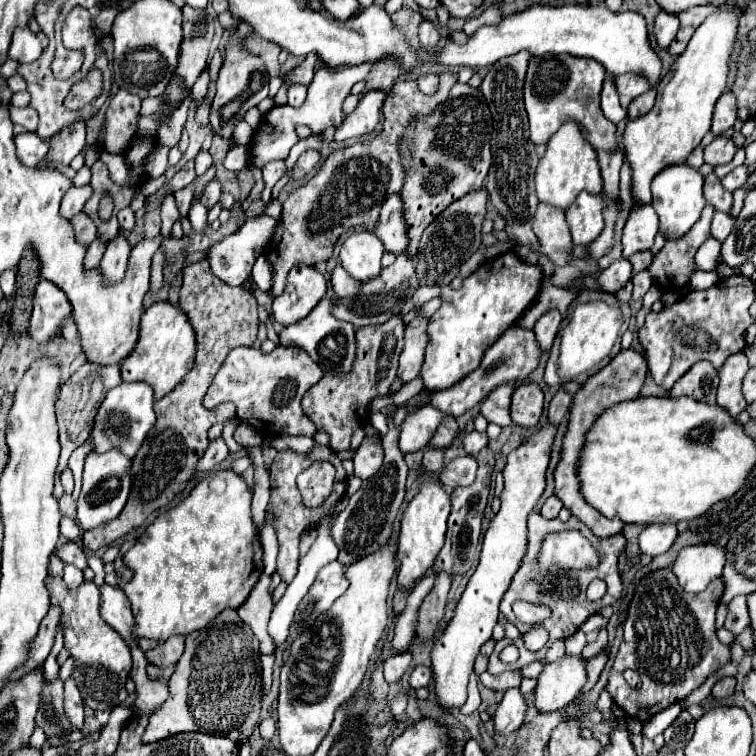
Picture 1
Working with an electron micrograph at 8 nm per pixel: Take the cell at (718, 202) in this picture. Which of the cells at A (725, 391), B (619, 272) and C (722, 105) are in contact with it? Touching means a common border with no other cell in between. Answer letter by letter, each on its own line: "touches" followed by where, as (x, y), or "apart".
A: apart
B: apart
C: apart

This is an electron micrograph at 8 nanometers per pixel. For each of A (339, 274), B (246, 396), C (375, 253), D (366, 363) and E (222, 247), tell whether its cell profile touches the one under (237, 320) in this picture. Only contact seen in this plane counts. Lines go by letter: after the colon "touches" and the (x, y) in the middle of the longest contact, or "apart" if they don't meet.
A: apart
B: touches (214, 377)
C: apart
D: apart
E: touches (222, 279)

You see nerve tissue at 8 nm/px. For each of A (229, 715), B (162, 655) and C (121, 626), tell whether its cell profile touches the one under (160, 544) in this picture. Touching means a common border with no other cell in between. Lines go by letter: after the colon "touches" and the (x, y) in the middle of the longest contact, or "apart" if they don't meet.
A: touches (211, 620)
B: touches (174, 635)
C: touches (131, 612)

